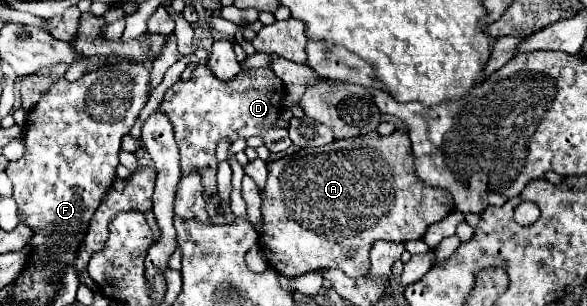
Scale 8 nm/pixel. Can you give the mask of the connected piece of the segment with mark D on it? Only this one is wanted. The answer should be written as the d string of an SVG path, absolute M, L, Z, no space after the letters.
M197 65L197 69L193 71L189 81L177 81L167 93L165 93L165 101L163 101L163 111L167 111L171 125L175 129L175 139L181 151L181 173L189 175L191 171L197 171L201 175L203 187L205 187L205 201L213 201L215 207L221 205L221 199L217 195L217 157L215 157L215 149L217 143L223 139L235 141L235 139L247 139L247 137L261 137L265 141L265 145L271 145L271 153L277 151L285 151L291 147L291 139L287 129L277 127L281 109L283 109L283 97L285 97L285 89L281 85L281 81L271 75L273 71L269 67L261 67L261 69L251 69L251 71L241 71L237 77L233 77L231 81L221 81L219 77L213 75L213 71L207 65Z

